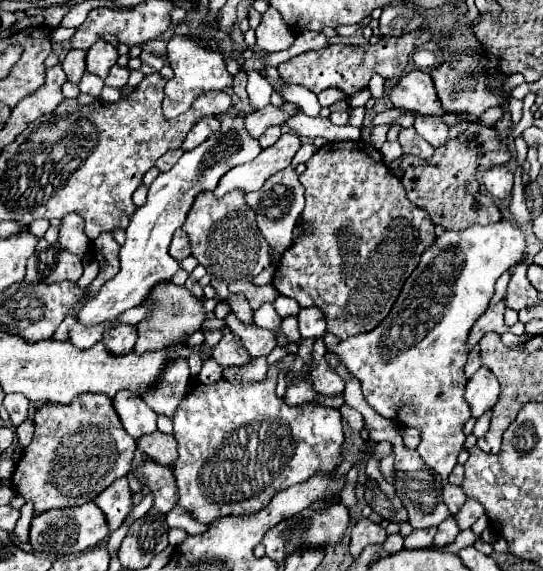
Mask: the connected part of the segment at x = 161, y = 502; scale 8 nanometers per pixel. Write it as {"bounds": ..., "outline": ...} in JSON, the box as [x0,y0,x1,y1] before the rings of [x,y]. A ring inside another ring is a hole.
{"bounds":[133,459,177,513],"outline":[[[147,459],[145,465],[137,467],[133,473],[147,479],[147,487],[155,499],[155,509],[159,509],[161,513],[169,513],[177,505],[177,485],[171,467],[163,467]]]}

